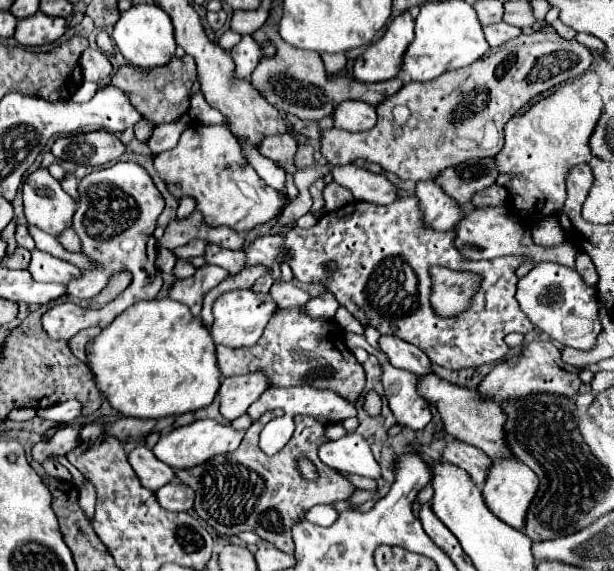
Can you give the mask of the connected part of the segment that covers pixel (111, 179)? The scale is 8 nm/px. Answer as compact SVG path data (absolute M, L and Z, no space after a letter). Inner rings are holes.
M115 163L109 169L99 169L81 179L79 183L79 207L73 215L73 229L81 239L83 253L95 263L91 269L81 269L81 277L67 283L67 293L77 295L81 299L95 297L103 283L107 283L107 275L123 263L127 271L133 273L133 283L119 297L109 301L101 309L83 309L75 303L59 303L51 307L43 315L43 329L51 339L69 341L81 329L87 327L107 327L119 313L131 307L141 299L155 299L163 279L159 269L155 267L158 240L153 239L153 231L157 227L157 217L161 215L165 203L161 193L157 191L149 173L137 163ZM115 259L115 263L111 263Z

